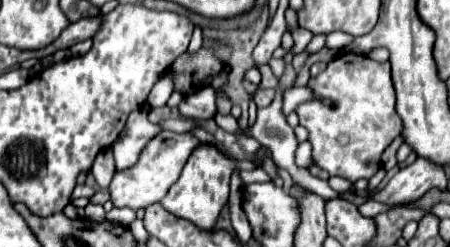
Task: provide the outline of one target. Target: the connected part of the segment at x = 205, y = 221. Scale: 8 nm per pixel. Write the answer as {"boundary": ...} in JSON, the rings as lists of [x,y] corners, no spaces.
{"boundary":[[[200,144],[190,160],[186,162],[178,182],[170,188],[170,192],[160,200],[160,204],[172,212],[174,216],[180,216],[192,224],[196,224],[200,230],[212,230],[216,226],[216,220],[220,216],[220,210],[228,202],[228,192],[230,192],[230,176],[234,170],[236,162],[220,154],[214,146]]]}

